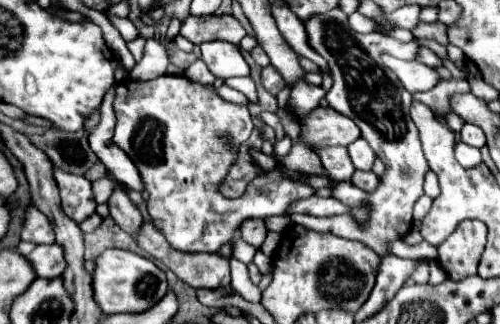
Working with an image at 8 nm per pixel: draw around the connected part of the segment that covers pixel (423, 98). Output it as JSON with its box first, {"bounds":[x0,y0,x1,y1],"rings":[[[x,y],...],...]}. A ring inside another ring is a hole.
{"bounds":[413,79,471,123],"rings":[[[441,79],[431,91],[413,93],[413,99],[427,105],[433,111],[435,119],[445,123],[445,117],[451,113],[451,97],[457,93],[467,93],[467,91],[471,91],[467,81],[459,81],[459,79],[445,81],[445,79]]]}

